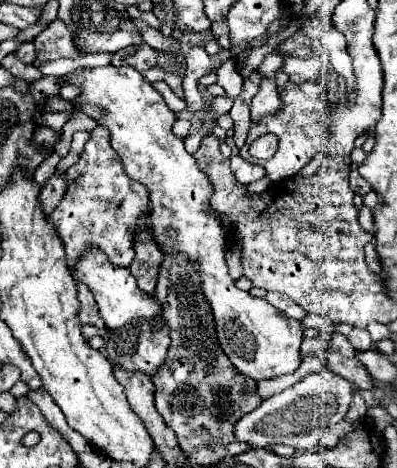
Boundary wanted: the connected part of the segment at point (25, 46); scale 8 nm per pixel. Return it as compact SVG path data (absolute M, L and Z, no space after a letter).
M24 41L24 43L18 43L18 49L16 49L16 57L22 61L22 63L34 63L34 43L32 41Z

